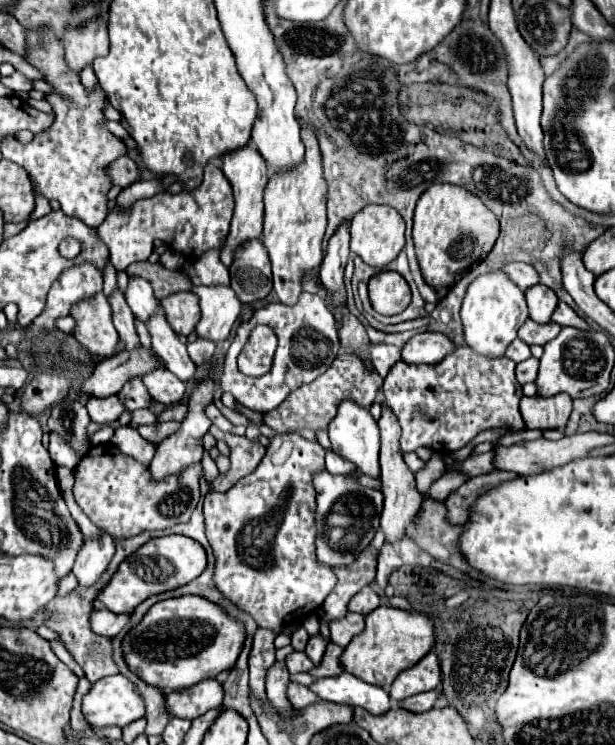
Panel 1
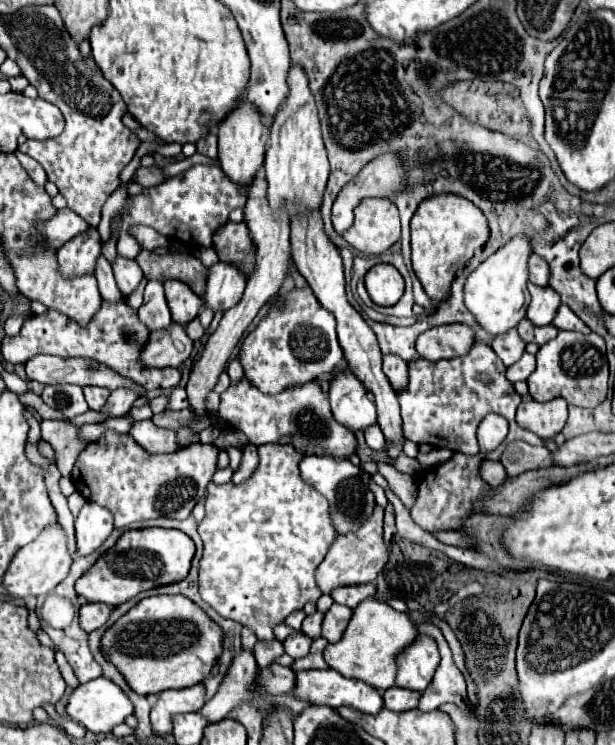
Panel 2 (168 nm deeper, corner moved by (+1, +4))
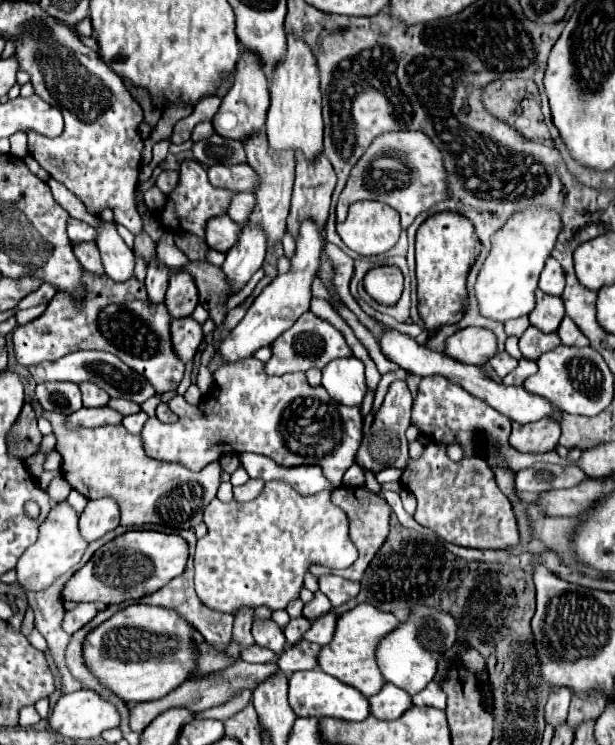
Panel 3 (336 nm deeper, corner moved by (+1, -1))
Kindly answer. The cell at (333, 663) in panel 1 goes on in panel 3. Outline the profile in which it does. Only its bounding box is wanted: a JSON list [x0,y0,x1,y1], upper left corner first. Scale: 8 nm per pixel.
[276,639,320,675]

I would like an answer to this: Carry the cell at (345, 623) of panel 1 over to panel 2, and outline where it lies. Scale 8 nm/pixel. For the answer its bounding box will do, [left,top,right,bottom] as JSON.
[322,604,352,644]

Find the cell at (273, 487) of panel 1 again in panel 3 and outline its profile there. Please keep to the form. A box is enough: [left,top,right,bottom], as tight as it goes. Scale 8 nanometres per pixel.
[194,481,358,613]

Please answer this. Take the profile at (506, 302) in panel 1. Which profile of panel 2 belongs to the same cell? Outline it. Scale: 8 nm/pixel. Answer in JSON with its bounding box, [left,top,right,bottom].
[464,236,532,336]

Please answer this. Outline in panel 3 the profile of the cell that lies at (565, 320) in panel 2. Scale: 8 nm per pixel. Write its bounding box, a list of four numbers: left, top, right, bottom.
[556,317,588,347]

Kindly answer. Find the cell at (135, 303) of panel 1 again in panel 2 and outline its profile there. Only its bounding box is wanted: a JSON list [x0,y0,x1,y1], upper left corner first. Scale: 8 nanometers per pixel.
[112,258,144,296]

